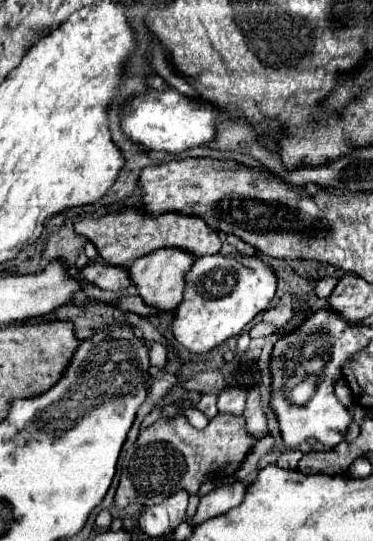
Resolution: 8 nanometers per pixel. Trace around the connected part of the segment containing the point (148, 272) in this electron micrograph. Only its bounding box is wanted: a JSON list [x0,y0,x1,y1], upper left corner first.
[130,248,196,310]

